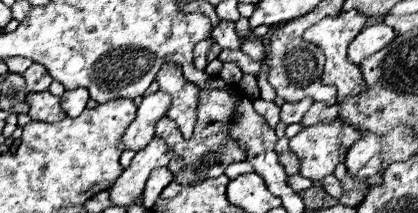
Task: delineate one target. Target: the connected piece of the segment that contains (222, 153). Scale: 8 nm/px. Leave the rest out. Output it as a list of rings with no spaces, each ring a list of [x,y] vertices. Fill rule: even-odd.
[[[200,90],[200,104],[198,104],[198,120],[194,128],[194,136],[190,140],[184,140],[176,128],[172,126],[170,118],[162,118],[162,122],[156,124],[156,134],[164,136],[166,144],[174,150],[174,158],[170,160],[168,168],[174,174],[174,180],[180,184],[196,184],[204,182],[208,178],[216,178],[224,174],[224,170],[234,162],[244,162],[244,150],[228,136],[228,120],[234,108],[234,94],[224,90]]]

